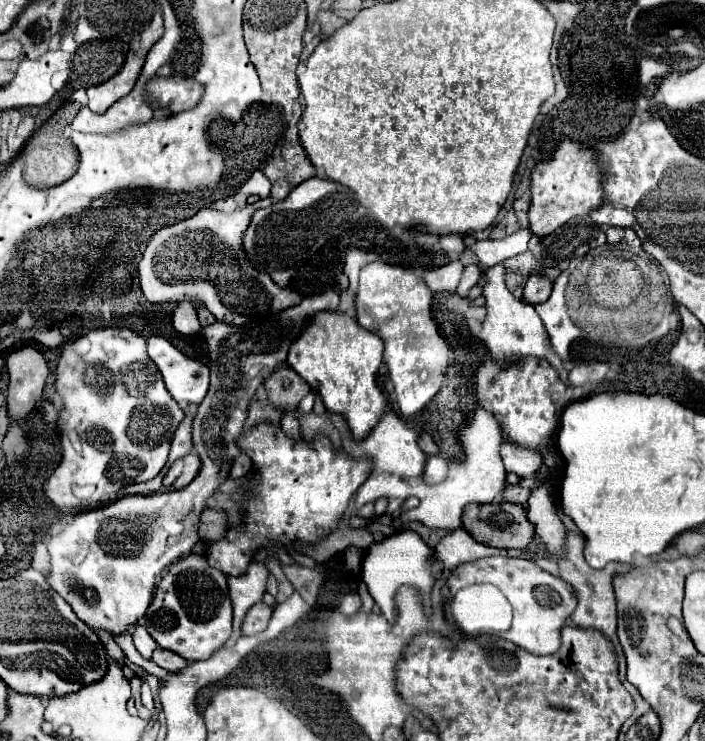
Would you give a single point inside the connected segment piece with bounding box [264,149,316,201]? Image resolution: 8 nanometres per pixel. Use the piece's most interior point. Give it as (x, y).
(290, 168)

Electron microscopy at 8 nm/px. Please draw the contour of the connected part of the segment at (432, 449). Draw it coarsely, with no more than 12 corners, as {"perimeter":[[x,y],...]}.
{"perimeter":[[420,435],[418,445],[426,455],[438,455],[434,439]]}

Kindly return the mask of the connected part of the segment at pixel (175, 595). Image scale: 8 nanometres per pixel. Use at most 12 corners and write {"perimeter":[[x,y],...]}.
{"perimeter":[[168,567],[146,611],[162,649],[208,659],[232,633],[228,577]]}

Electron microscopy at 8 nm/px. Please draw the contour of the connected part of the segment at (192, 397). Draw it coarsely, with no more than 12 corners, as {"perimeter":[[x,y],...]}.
{"perimeter":[[160,335],[148,355],[180,405],[202,403],[210,369]]}

